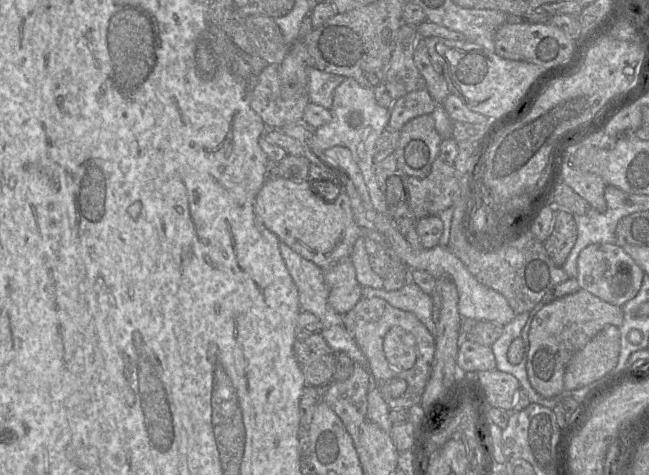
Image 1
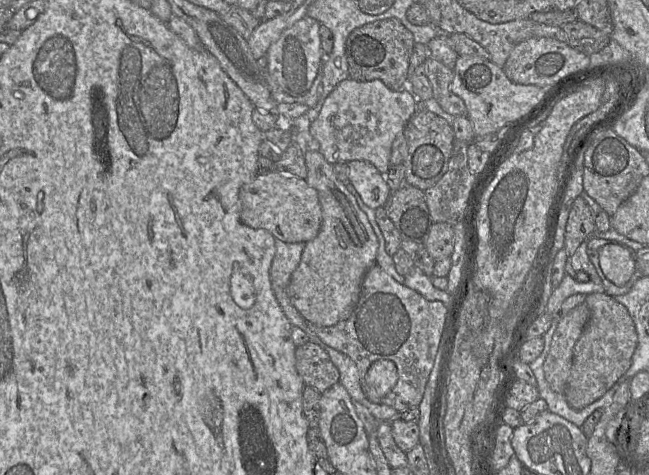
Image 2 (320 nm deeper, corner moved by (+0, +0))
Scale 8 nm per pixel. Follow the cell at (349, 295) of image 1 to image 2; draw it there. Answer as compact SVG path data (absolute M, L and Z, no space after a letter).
M306 151L306 182L318 193L322 224L318 235L306 242L301 260L286 288L293 306L312 324L333 326L347 319L360 296L366 272L376 264L377 236L355 197L336 177L333 165L320 151Z

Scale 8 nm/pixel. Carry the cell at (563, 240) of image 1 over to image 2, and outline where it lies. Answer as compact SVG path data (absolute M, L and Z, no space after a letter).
M578 196L572 204L565 228L564 248L569 257L595 231L596 226L590 208L585 200Z

